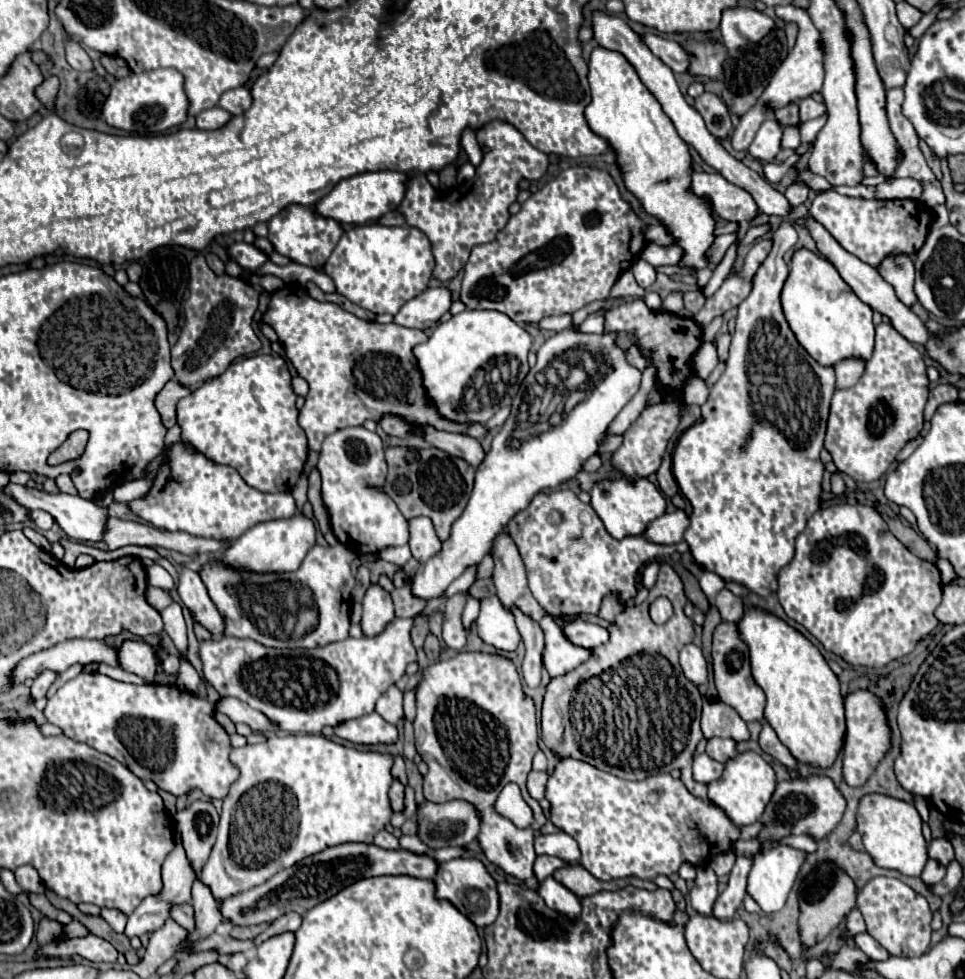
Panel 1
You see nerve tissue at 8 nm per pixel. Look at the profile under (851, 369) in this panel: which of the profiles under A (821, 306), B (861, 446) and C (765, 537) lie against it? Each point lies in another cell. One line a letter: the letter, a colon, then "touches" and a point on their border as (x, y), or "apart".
A: touches (849, 357)
B: touches (856, 382)
C: touches (835, 378)

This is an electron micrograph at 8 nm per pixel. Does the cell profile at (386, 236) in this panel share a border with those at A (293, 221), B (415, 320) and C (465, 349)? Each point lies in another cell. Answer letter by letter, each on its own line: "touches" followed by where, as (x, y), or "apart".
A: touches (333, 249)
B: touches (408, 300)
C: apart

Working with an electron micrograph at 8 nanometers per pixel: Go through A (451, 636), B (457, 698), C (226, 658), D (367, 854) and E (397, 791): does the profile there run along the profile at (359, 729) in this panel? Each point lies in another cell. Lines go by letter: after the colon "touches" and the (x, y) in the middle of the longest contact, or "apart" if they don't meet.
A: apart
B: apart
C: touches (354, 718)
D: apart
E: apart

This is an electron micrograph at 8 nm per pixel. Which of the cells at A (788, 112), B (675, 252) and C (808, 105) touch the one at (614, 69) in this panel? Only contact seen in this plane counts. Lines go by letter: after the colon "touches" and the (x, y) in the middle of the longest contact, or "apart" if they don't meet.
A: apart
B: touches (683, 250)
C: apart

